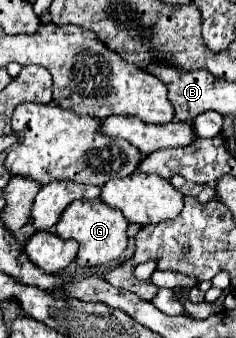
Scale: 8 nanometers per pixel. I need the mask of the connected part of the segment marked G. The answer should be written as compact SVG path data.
M101 198L73 200L63 210L59 222L55 224L57 234L61 238L73 238L79 242L79 254L77 254L79 266L99 266L117 260L127 248L127 226L129 226L127 218L119 210L107 206Z

